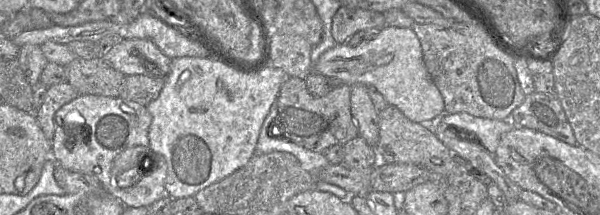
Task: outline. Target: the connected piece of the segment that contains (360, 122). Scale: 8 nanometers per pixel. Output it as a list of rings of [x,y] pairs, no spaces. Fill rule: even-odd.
[[[364,84],[351,86],[351,113],[358,126],[359,135],[375,148],[379,142],[379,112],[375,108],[368,88]]]

